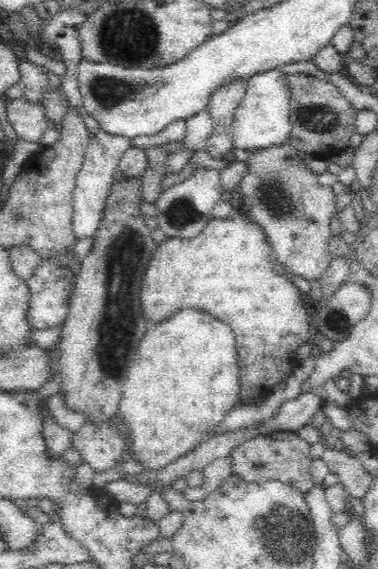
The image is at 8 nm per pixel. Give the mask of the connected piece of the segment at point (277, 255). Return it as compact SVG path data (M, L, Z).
M290 142L282 147L272 147L272 149L254 150L254 155L250 156L247 165L249 172L240 177L239 191L245 197L243 210L265 233L266 239L271 247L271 257L277 263L282 263L284 267L305 280L318 280L320 273L329 270L330 253L327 251L328 241L332 237L330 232L330 221L336 217L336 204L332 188L322 188L316 184L316 174L300 164L298 158L299 151Z

